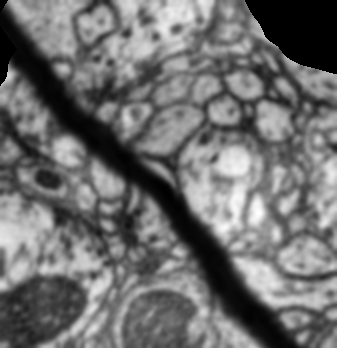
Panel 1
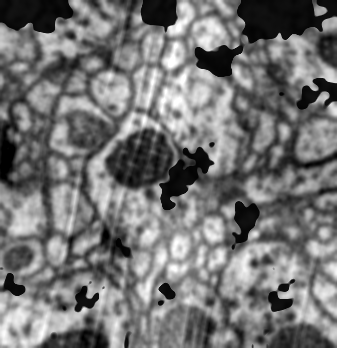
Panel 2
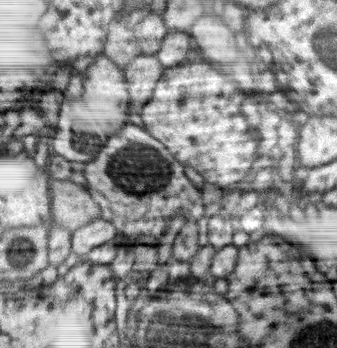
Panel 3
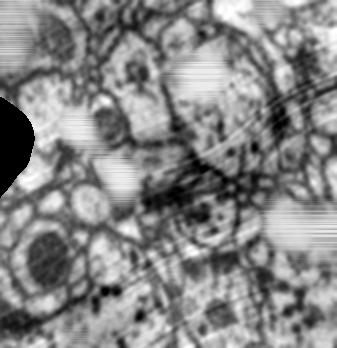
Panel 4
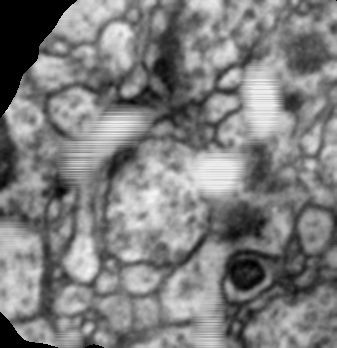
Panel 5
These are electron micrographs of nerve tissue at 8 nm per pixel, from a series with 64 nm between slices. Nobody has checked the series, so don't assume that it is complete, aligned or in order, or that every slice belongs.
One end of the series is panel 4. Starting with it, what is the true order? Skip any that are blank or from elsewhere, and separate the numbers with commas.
4, 5, 3, 2, 1

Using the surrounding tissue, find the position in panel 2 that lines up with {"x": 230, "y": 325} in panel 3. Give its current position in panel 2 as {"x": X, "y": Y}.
{"x": 221, "y": 322}

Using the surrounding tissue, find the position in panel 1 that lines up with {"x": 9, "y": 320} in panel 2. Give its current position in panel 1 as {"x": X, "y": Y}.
{"x": 24, "y": 233}

